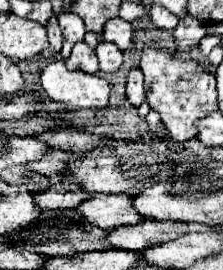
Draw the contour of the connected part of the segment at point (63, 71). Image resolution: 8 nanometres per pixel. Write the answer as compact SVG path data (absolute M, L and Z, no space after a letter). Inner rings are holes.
M63 61L49 63L41 73L41 85L51 101L65 103L69 109L105 109L109 107L109 83L99 75L69 71Z

